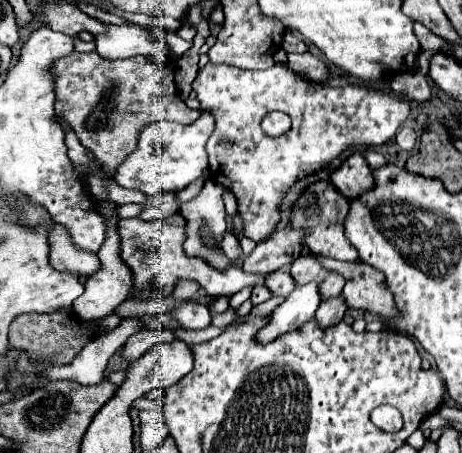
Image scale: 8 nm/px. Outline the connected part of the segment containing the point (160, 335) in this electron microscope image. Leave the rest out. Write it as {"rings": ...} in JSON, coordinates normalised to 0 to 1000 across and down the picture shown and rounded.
{"rings":[[[368,726],[299,731],[299,735],[290,735],[290,740],[273,753],[264,779],[268,779],[268,788],[273,788],[277,797],[290,797],[290,792],[307,788],[307,784],[312,784],[320,770],[329,770],[333,762],[342,762],[342,757],[377,757],[381,748],[385,748],[381,735],[368,731]]]}

